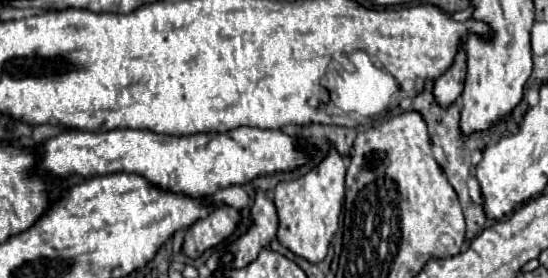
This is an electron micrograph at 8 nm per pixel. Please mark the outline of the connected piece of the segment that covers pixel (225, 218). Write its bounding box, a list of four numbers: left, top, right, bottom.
[183,205,241,259]

